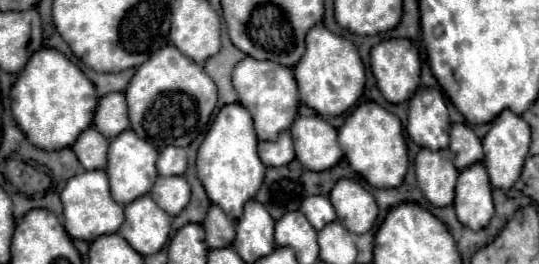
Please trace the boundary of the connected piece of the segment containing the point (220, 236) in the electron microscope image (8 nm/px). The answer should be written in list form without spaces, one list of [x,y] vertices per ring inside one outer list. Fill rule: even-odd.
[[[211,204],[209,212],[207,212],[203,228],[205,228],[205,234],[207,234],[205,242],[207,242],[209,248],[231,246],[231,242],[235,238],[235,226],[233,226],[233,222],[215,204]]]

